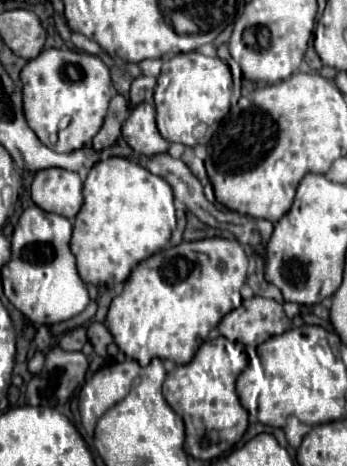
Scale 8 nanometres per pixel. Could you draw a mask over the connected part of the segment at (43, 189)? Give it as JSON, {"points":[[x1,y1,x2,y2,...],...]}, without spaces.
{"points":[[49,167,37,171,31,183,31,199,43,211,57,213,69,221,75,221,75,215,83,205,81,185,83,181,75,171]]}

